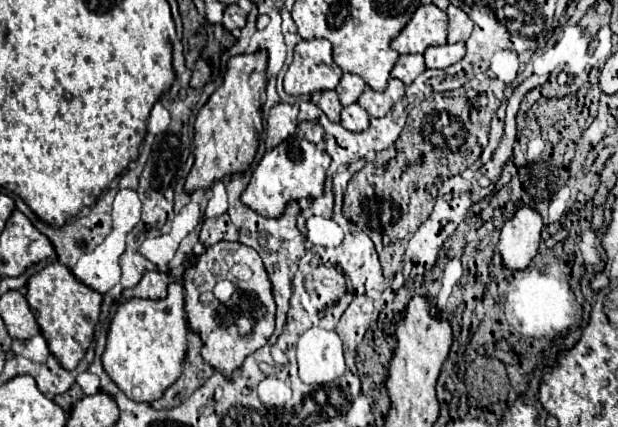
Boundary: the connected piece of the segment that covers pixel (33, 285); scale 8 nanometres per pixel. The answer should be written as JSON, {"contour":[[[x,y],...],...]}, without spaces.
{"contour":[[[50,263],[40,273],[34,273],[28,279],[26,301],[36,317],[36,323],[40,325],[50,353],[60,361],[64,369],[74,369],[92,341],[94,325],[100,315],[102,295],[80,283],[68,267],[60,263]]]}

